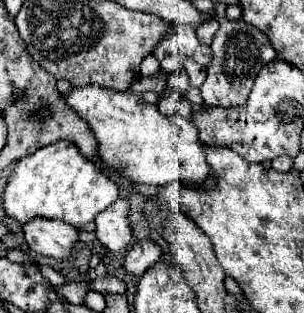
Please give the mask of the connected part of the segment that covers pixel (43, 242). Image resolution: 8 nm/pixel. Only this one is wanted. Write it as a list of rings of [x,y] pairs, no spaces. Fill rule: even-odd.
[[[39,217],[23,225],[23,233],[31,251],[57,261],[71,257],[75,245],[79,243],[79,231],[75,227]]]

